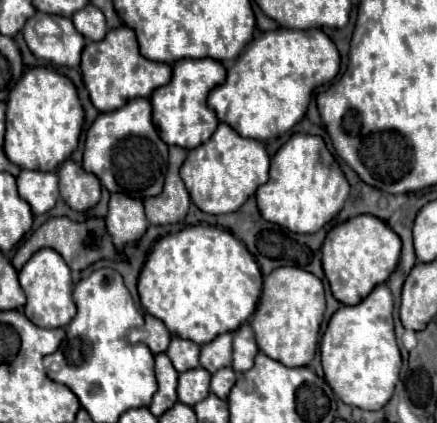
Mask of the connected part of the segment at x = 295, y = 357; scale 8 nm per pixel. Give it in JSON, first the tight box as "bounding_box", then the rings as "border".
{"bounding_box":[250,267,324,367],"border":[[[278,267],[278,271],[264,277],[260,303],[250,319],[260,351],[286,367],[308,365],[316,353],[324,309],[324,285],[316,275],[310,275],[310,271],[302,271],[300,267]]]}

